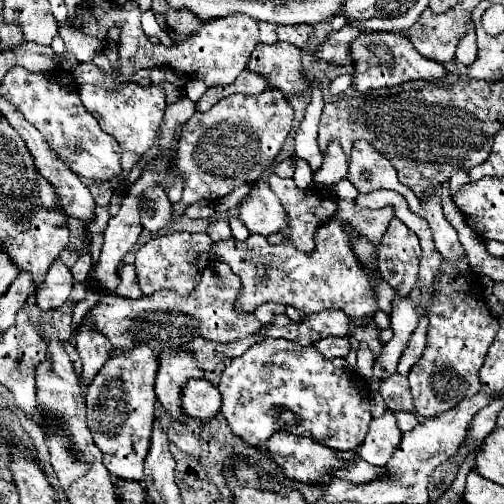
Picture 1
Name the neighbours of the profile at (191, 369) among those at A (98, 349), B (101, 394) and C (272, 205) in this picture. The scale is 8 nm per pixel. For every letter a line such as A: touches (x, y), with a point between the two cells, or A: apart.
A: apart
B: touches (155, 379)
C: apart

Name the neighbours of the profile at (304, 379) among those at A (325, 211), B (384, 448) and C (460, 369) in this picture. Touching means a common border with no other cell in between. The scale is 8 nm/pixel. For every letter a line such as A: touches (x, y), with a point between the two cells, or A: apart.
A: apart
B: touches (366, 432)
C: apart

